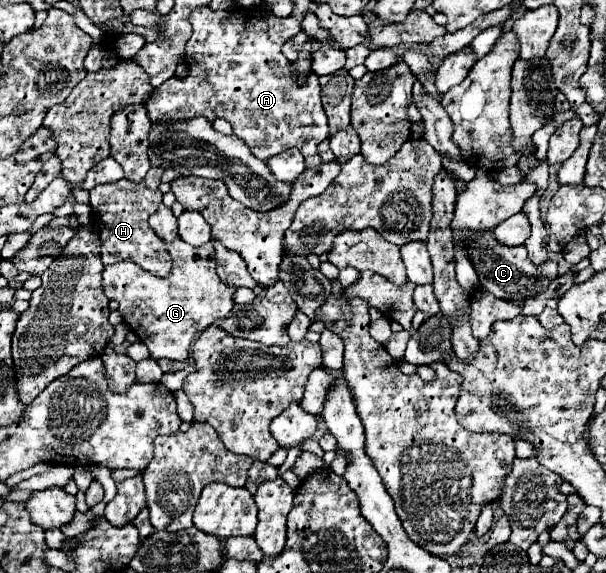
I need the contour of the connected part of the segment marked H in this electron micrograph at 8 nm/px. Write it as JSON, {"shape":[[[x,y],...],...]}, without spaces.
{"shape":[[[153,167],[141,183],[129,183],[127,179],[121,179],[117,183],[97,185],[91,191],[91,209],[93,209],[91,217],[93,217],[93,227],[99,231],[103,265],[131,259],[137,265],[141,265],[145,271],[157,277],[169,275],[171,271],[169,251],[147,223],[149,215],[157,211],[163,197],[163,193],[159,191],[161,175],[163,175],[163,169]]]}

